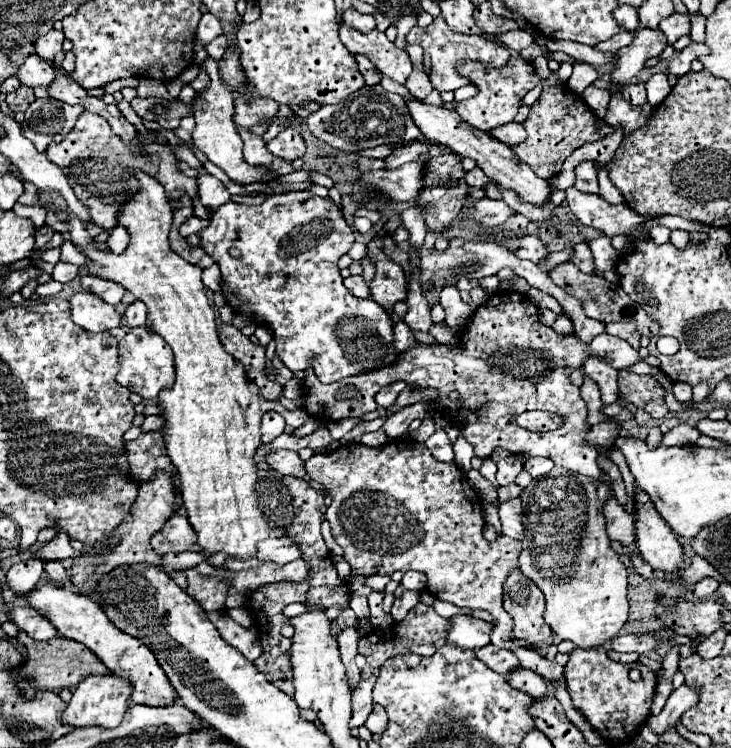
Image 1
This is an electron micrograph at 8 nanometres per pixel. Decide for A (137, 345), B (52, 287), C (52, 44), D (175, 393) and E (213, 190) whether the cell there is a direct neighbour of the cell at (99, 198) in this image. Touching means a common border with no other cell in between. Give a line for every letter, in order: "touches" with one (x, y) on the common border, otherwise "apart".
A: apart
B: apart
C: apart
D: touches (140, 188)
E: touches (198, 187)

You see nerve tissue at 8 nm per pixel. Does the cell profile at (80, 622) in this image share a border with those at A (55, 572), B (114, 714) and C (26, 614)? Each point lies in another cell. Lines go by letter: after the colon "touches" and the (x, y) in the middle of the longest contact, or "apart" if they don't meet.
A: touches (54, 583)
B: touches (128, 679)
C: touches (46, 617)

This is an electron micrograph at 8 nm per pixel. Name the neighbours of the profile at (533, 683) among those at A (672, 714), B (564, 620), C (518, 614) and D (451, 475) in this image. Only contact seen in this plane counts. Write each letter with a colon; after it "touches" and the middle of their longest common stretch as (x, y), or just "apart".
A: apart
B: apart
C: apart
D: touches (535, 672)

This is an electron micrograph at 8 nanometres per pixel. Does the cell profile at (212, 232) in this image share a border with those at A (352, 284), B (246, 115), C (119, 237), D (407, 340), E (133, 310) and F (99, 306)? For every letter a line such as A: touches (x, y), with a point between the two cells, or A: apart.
A: touches (352, 293)
B: apart
C: apart
D: touches (393, 339)
E: apart
F: apart

